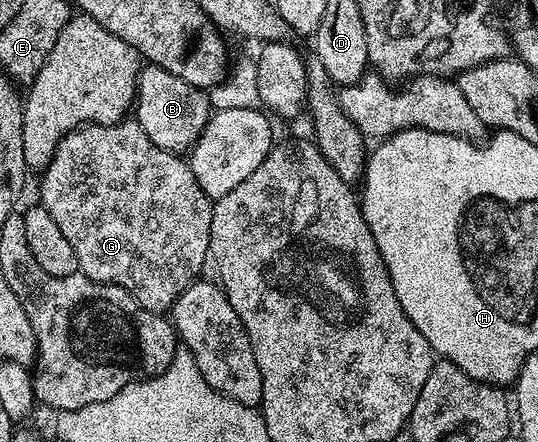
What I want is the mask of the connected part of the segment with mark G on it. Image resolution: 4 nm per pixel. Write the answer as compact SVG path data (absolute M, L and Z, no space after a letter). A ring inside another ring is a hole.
M123 120L114 126L80 126L72 132L68 132L60 140L46 169L41 171L40 178L42 178L42 183L38 186L38 194L42 197L39 198L40 205L46 209L48 216L52 216L52 220L56 220L60 232L64 232L64 237L68 239L68 244L72 244L72 252L76 252L79 271L92 281L107 282L109 286L124 288L146 311L161 315L163 312L169 311L180 296L180 292L192 285L201 275L198 273L201 272L202 265L210 258L214 202L202 192L196 176L190 171L189 161L183 160L179 155L167 153L159 146L154 146L152 140L144 132L144 128L138 126L137 121Z

